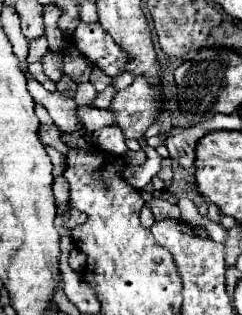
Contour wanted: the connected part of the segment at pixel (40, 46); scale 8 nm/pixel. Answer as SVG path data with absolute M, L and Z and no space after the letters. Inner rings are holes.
M46 37L30 39L30 55L28 55L28 63L38 61L46 51L48 51L48 39L46 39Z

